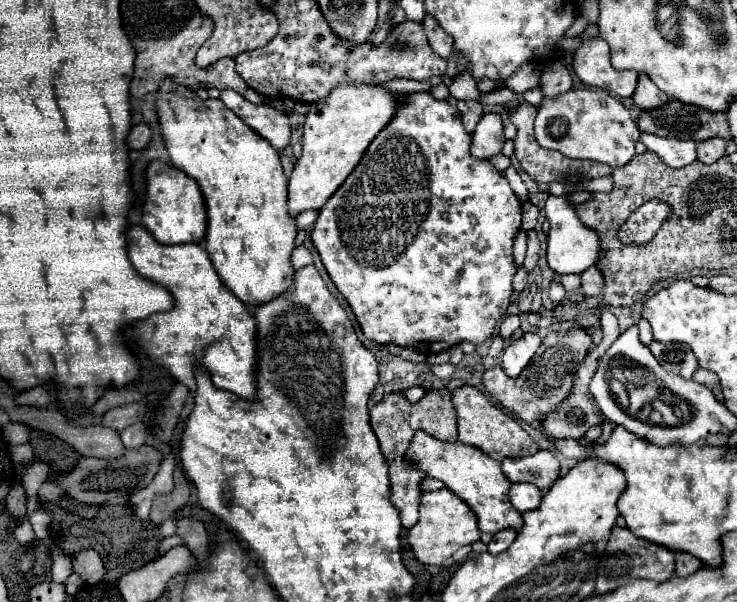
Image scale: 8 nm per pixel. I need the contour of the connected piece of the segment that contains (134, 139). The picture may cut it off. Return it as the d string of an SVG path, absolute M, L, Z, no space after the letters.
M140 122L140 124L136 124L136 126L132 128L130 138L128 138L128 146L130 146L132 150L140 150L140 148L144 148L144 146L150 142L150 136L152 136L150 126L148 126L146 122Z

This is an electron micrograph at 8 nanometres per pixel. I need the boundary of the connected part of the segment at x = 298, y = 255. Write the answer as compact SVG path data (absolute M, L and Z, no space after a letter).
M298 246L294 250L294 254L292 254L292 266L294 266L294 270L300 270L300 268L304 268L308 264L312 264L312 254L308 252L306 246Z

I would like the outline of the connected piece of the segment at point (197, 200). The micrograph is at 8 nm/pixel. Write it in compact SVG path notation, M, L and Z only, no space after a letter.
M152 162L146 172L148 192L142 204L142 224L160 244L188 244L202 242L206 236L206 204L200 186L194 178L164 162Z

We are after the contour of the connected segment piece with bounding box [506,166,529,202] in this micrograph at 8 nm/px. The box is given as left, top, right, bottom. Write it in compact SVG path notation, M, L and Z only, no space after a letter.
M510 166L510 168L506 168L506 178L508 178L508 182L513 192L518 196L521 202L526 202L528 200L528 190L526 189L520 174Z

